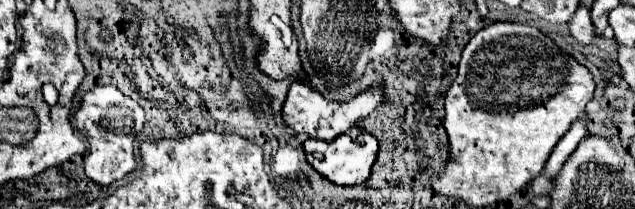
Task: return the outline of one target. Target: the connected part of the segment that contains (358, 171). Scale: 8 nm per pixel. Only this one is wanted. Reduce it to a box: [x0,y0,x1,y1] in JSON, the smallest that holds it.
[304,134,378,186]

